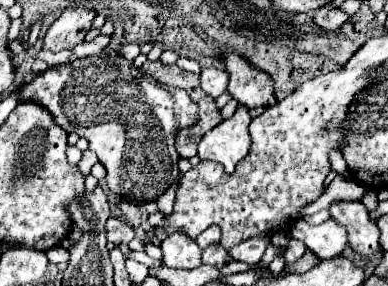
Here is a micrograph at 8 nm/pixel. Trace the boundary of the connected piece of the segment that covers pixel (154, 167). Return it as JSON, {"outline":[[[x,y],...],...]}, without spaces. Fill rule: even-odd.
{"outline":[[[104,49],[96,55],[76,59],[66,65],[48,67],[20,87],[20,103],[42,105],[68,134],[78,133],[80,137],[88,139],[90,149],[98,155],[100,163],[108,171],[106,185],[110,191],[122,195],[134,205],[144,205],[158,199],[178,179],[178,153],[174,147],[176,133],[178,129],[190,129],[200,119],[198,105],[188,97],[186,91],[154,81],[144,69],[134,69],[132,61],[124,59],[118,51],[112,49]]]}

